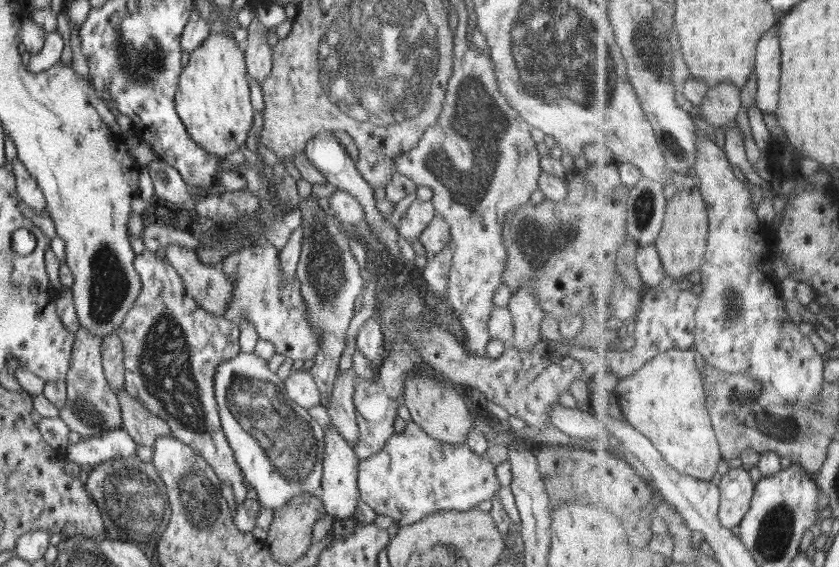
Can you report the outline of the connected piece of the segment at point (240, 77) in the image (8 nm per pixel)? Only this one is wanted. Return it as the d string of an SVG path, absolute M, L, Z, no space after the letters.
M229 32L210 33L190 53L188 64L179 76L175 109L186 132L196 144L220 158L240 150L253 127L254 109L250 103L245 49L238 47Z

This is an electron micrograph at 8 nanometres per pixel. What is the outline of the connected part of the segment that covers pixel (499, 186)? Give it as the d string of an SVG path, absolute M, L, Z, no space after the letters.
M464 44L464 52L458 56L456 54L456 60L454 60L454 69L452 71L451 77L449 78L449 83L447 84L445 101L443 102L442 112L439 114L439 119L436 120L434 125L430 125L422 136L422 139L418 142L418 145L414 146L414 149L410 149L400 156L395 158L396 172L403 174L414 181L417 187L428 187L433 190L433 197L431 198L431 203L435 208L436 214L442 215L446 222L449 224L451 230L451 237L453 241L451 242L451 253L452 262L451 269L449 272L449 281L447 288L447 300L452 304L453 312L455 312L458 320L460 321L460 326L464 330L464 338L466 338L467 350L474 357L481 359L486 359L486 345L492 340L488 332L488 319L490 318L490 313L492 312L493 306L493 296L495 290L503 282L502 275L506 266L507 252L503 243L503 229L505 228L505 220L509 212L513 210L518 210L523 207L530 200L532 192L537 190L538 178L540 178L541 168L541 156L536 149L536 144L531 136L532 126L526 124L525 120L522 120L521 116L518 116L518 112L514 110L514 107L510 106L507 98L499 91L499 86L497 85L497 78L495 77L495 70L493 67L493 62L490 57L486 56L477 47L470 47L470 44L466 46Z

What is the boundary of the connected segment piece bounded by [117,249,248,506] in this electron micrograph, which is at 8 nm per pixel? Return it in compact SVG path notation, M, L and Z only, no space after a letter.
M144 249L140 255L135 255L133 262L134 270L139 274L141 280L141 291L134 301L133 307L126 313L122 324L118 326L117 334L120 338L123 349L123 366L125 369L125 382L126 391L134 399L138 400L140 404L146 410L148 410L152 415L162 418L162 420L168 423L171 428L171 434L176 438L179 438L185 445L192 447L203 459L206 464L210 464L212 470L216 472L218 479L230 488L234 489L234 496L237 500L237 506L246 498L248 494L248 486L246 485L245 478L242 474L242 470L236 464L236 459L233 450L228 444L227 438L225 437L220 416L218 413L218 406L216 403L215 393L214 393L214 376L216 376L216 370L220 364L224 364L226 360L234 358L236 354L240 354L241 348L239 346L239 330L238 325L232 321L226 319L224 316L214 316L210 314L207 310L204 310L195 300L187 294L186 287L184 286L182 277L179 272L166 260L156 257L156 253Z

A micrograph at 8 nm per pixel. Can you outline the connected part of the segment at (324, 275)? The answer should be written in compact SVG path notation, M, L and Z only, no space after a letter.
M311 196L310 199L300 198L300 206L298 210L301 212L301 218L304 220L302 237L302 252L299 256L297 264L297 279L301 282L301 293L305 300L305 305L309 306L309 322L314 330L318 330L320 337L320 351L313 358L314 365L309 373L312 380L317 386L318 392L321 394L322 401L328 404L333 392L333 383L337 377L339 362L346 348L346 332L349 328L350 319L354 316L354 302L358 298L358 294L363 292L364 280L360 275L360 266L358 261L348 245L344 233L340 231L331 217L318 205L316 197Z

